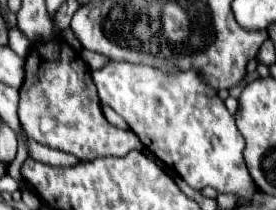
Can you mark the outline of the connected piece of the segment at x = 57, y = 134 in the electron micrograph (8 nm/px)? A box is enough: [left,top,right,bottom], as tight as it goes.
[19,26,143,162]

